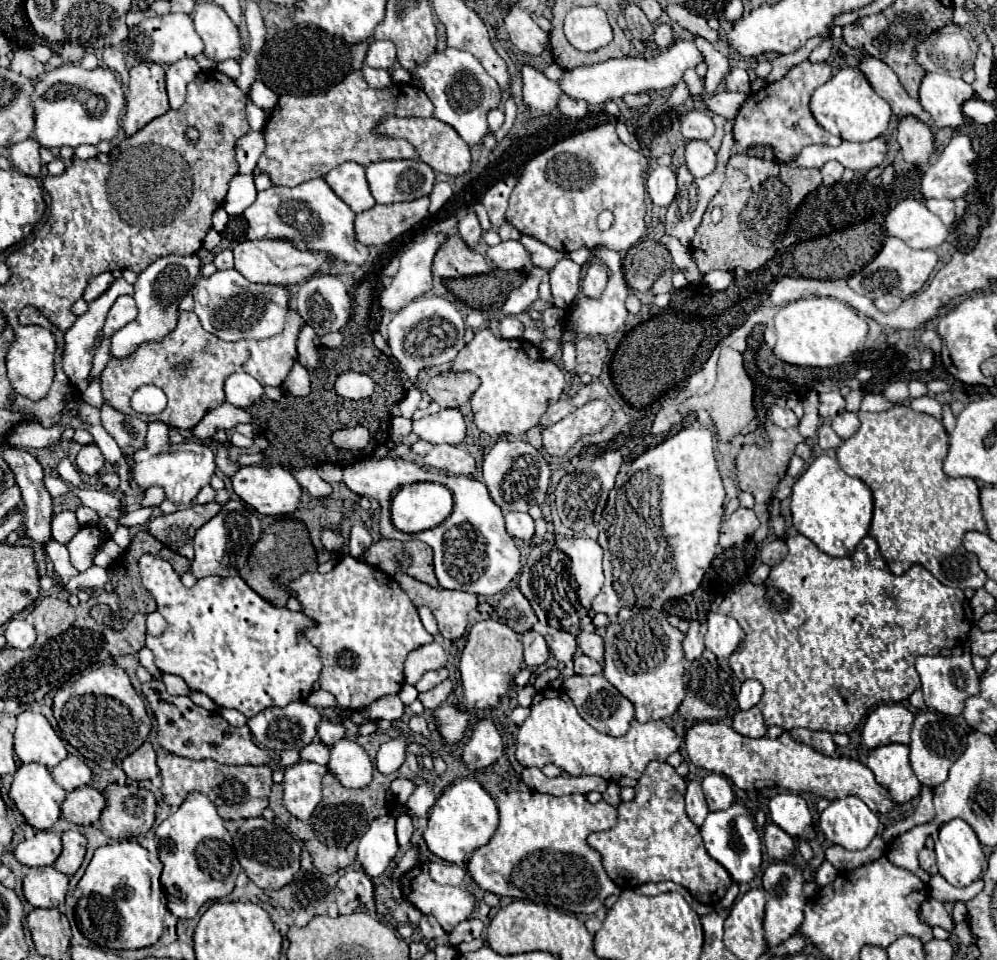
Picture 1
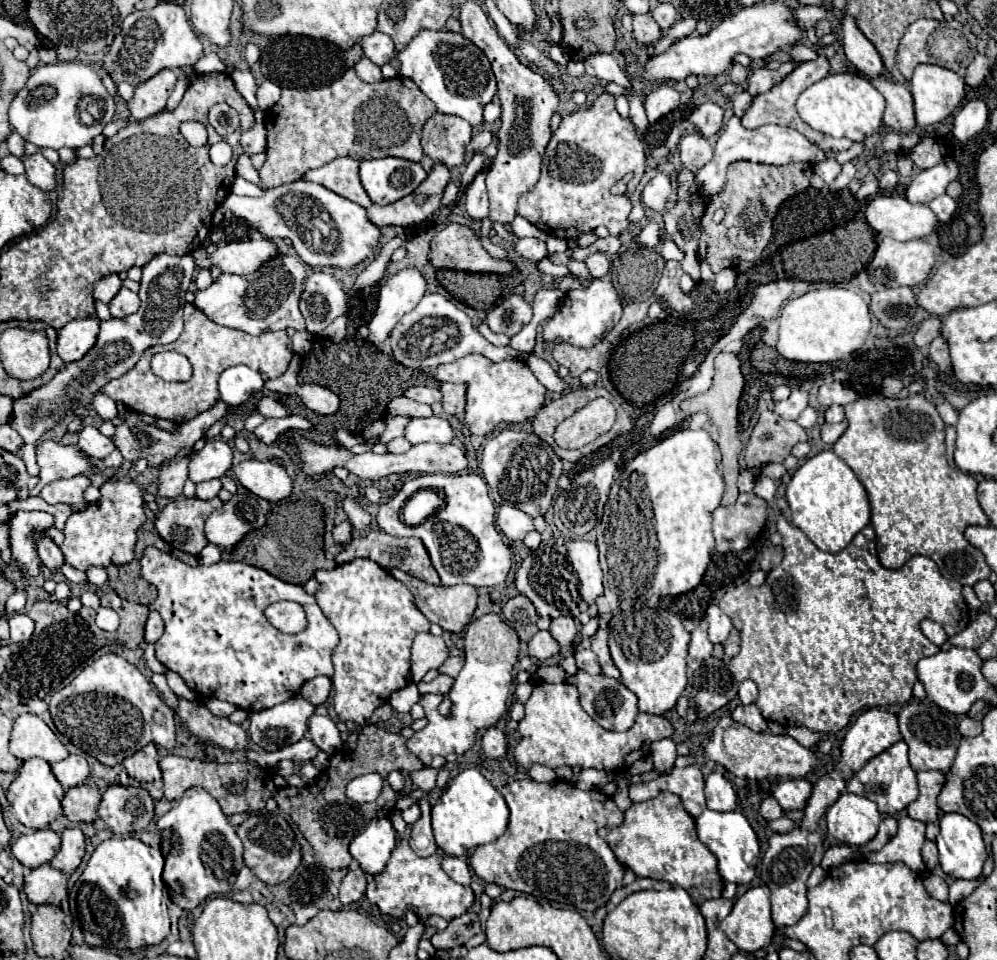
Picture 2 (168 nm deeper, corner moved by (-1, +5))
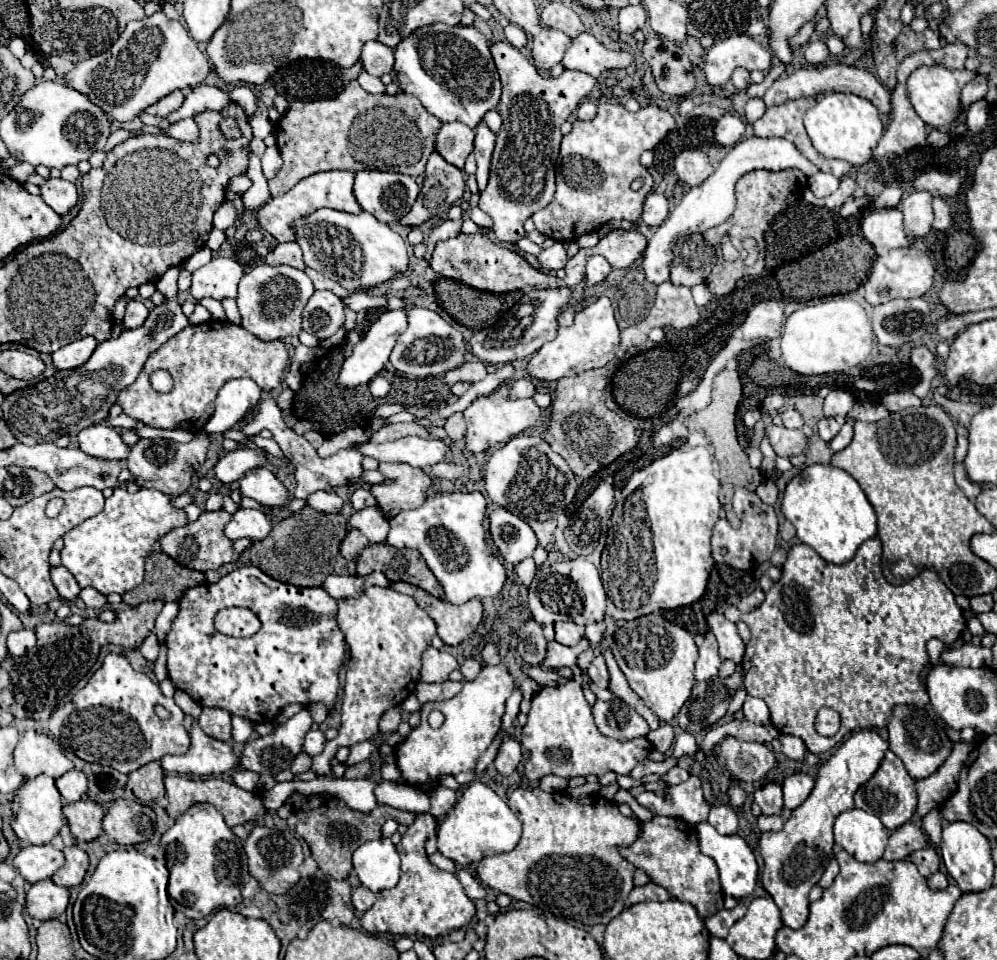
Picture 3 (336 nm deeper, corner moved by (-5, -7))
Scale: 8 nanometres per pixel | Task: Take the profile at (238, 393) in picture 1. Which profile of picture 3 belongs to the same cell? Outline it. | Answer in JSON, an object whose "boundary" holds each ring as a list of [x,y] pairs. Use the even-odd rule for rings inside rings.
{"boundary":[[[238,378],[238,380],[230,380],[226,382],[216,398],[216,410],[210,416],[210,420],[206,422],[204,430],[208,434],[214,432],[226,432],[230,430],[236,422],[240,422],[244,418],[244,414],[254,408],[258,404],[262,396],[262,390],[258,388],[258,384],[254,380],[248,378]]]}

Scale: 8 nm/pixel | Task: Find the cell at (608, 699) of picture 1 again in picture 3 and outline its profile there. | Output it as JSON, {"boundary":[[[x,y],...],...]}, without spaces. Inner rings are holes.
{"boundary":[[[598,700],[592,706],[592,714],[598,730],[614,740],[632,740],[650,732],[646,720],[638,716],[628,704],[624,704],[624,700]]]}

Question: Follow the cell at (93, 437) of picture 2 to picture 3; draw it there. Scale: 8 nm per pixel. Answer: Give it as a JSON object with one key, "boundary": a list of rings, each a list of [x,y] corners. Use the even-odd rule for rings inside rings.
{"boundary":[[[104,422],[80,430],[78,442],[86,454],[108,460],[126,460],[130,452],[130,446],[122,440],[122,434]]]}

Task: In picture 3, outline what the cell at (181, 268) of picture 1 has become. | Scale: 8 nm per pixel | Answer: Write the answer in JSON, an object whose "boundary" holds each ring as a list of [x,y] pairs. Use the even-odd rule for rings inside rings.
{"boundary":[[[182,266],[168,268],[168,272],[158,280],[156,288],[166,296],[166,302],[156,306],[140,328],[126,330],[118,338],[110,338],[98,344],[90,360],[80,368],[68,372],[58,370],[56,376],[42,380],[36,386],[22,388],[20,392],[12,392],[4,398],[4,422],[8,424],[18,442],[28,446],[40,442],[54,442],[64,434],[78,434],[82,428],[100,424],[108,416],[108,410],[116,402],[118,392],[138,378],[148,354],[156,352],[164,342],[168,342],[180,330],[190,326],[188,318],[184,316],[176,300],[176,280],[180,270]]]}

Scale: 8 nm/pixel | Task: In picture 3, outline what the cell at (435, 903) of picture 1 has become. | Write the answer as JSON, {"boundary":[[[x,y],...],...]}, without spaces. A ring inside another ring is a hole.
{"boundary":[[[418,814],[416,822],[408,826],[408,832],[398,844],[398,854],[402,858],[400,882],[377,894],[376,902],[360,916],[360,926],[374,934],[388,932],[396,936],[444,936],[452,930],[464,928],[476,914],[474,902],[464,894],[462,884],[454,874],[448,874],[430,864],[424,844],[436,835],[438,821],[432,814]]]}

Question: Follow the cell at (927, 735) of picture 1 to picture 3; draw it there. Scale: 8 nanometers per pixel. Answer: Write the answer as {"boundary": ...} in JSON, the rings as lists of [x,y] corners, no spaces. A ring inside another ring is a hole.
{"boundary":[[[906,704],[896,706],[888,722],[888,734],[890,734],[888,738],[890,750],[904,762],[908,774],[914,780],[922,780],[934,774],[952,752],[952,742],[948,740],[944,726],[932,714],[928,714],[926,708],[906,706]]]}

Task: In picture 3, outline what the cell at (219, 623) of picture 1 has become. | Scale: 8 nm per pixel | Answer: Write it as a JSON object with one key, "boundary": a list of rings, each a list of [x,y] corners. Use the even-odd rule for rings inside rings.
{"boundary":[[[242,566],[242,568],[236,568],[232,570],[230,574],[226,574],[224,578],[220,578],[216,584],[202,584],[202,586],[194,586],[190,590],[184,592],[184,596],[180,598],[180,614],[176,616],[168,636],[166,636],[166,646],[168,646],[168,676],[170,680],[174,682],[174,686],[178,690],[184,690],[190,694],[190,698],[194,702],[198,702],[200,706],[212,706],[212,708],[222,708],[222,710],[228,710],[230,714],[236,714],[236,716],[242,716],[242,718],[248,718],[252,722],[270,722],[278,716],[278,712],[286,706],[286,704],[302,704],[302,706],[310,706],[310,704],[324,704],[330,712],[334,710],[336,706],[336,698],[338,698],[338,690],[340,690],[340,682],[338,682],[338,676],[340,676],[340,666],[344,662],[344,634],[340,632],[338,624],[336,624],[336,608],[338,608],[338,600],[334,600],[324,588],[302,588],[302,586],[294,586],[294,584],[284,584],[284,582],[278,582],[274,578],[270,578],[268,574],[264,574],[260,568],[256,566]],[[232,606],[244,606],[244,608],[250,608],[258,620],[262,622],[262,628],[250,636],[250,638],[232,638],[232,636],[224,636],[220,634],[216,628],[214,628],[214,616],[218,610],[222,608],[232,608]]]}

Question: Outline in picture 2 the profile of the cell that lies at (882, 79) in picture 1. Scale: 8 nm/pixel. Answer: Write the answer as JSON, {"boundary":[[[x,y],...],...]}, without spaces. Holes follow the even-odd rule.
{"boundary":[[[842,18],[842,46],[848,62],[866,78],[876,78],[886,72],[874,44],[858,30],[854,18]]]}

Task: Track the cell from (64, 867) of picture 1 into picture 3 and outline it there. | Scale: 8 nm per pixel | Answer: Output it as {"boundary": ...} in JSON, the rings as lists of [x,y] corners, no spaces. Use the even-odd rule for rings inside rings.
{"boundary":[[[74,844],[74,846],[64,848],[64,858],[66,858],[66,862],[60,870],[54,872],[52,882],[58,886],[64,886],[64,888],[82,884],[86,870],[88,870],[88,854]]]}

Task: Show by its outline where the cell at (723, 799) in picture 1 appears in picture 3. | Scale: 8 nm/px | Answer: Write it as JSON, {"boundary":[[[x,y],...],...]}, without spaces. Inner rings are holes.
{"boundary":[[[714,804],[708,814],[708,822],[724,836],[732,836],[738,830],[738,816],[730,806]]]}

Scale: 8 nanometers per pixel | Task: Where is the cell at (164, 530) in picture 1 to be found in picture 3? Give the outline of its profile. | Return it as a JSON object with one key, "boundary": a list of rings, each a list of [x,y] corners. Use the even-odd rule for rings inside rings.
{"boundary":[[[216,510],[216,512],[202,512],[202,516],[196,522],[190,522],[188,526],[174,528],[166,536],[160,538],[162,550],[172,556],[178,564],[184,564],[186,568],[198,570],[198,572],[208,572],[208,570],[218,570],[222,564],[236,562],[238,552],[232,546],[232,540],[224,536],[224,526],[230,522],[230,514],[226,510]]]}

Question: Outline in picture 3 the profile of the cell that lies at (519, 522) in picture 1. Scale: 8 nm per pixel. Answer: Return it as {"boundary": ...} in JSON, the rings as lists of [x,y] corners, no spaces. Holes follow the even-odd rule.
{"boundary":[[[496,506],[488,514],[488,518],[492,542],[498,546],[498,552],[504,556],[508,564],[518,564],[534,554],[538,538],[524,520],[500,506]]]}

